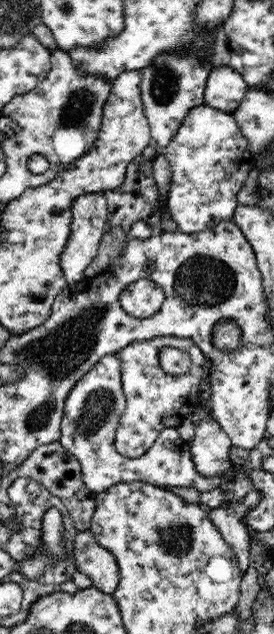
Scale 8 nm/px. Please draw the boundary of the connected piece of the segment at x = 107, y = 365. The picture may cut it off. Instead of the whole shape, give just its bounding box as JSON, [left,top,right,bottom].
[59,353,240,494]

